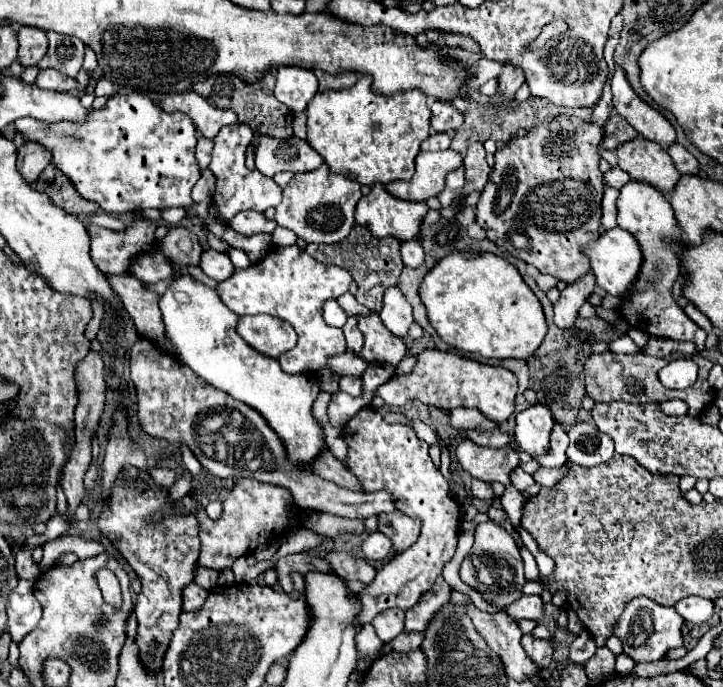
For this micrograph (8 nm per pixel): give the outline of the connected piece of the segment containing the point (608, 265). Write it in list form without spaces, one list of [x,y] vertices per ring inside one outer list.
[[[620,227],[604,231],[598,241],[592,241],[586,245],[584,255],[590,261],[590,271],[596,277],[596,283],[610,295],[622,297],[626,289],[630,287],[630,281],[634,281],[634,273],[638,273],[638,261],[642,261],[642,253],[638,253],[638,245],[630,233],[626,233]]]

